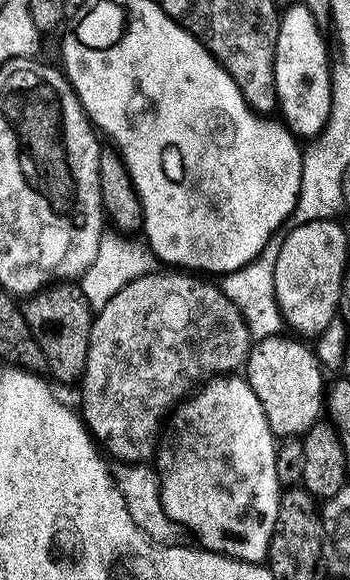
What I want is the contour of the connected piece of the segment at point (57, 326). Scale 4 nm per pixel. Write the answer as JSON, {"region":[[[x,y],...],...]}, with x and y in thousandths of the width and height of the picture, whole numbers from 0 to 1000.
{"region":[[[160,484],[86,510],[63,524],[63,531],[106,595],[117,595],[117,609],[129,609],[143,652],[160,662],[223,662],[234,655],[243,622],[254,616],[254,574],[266,548],[266,534],[234,493],[214,484]]]}

